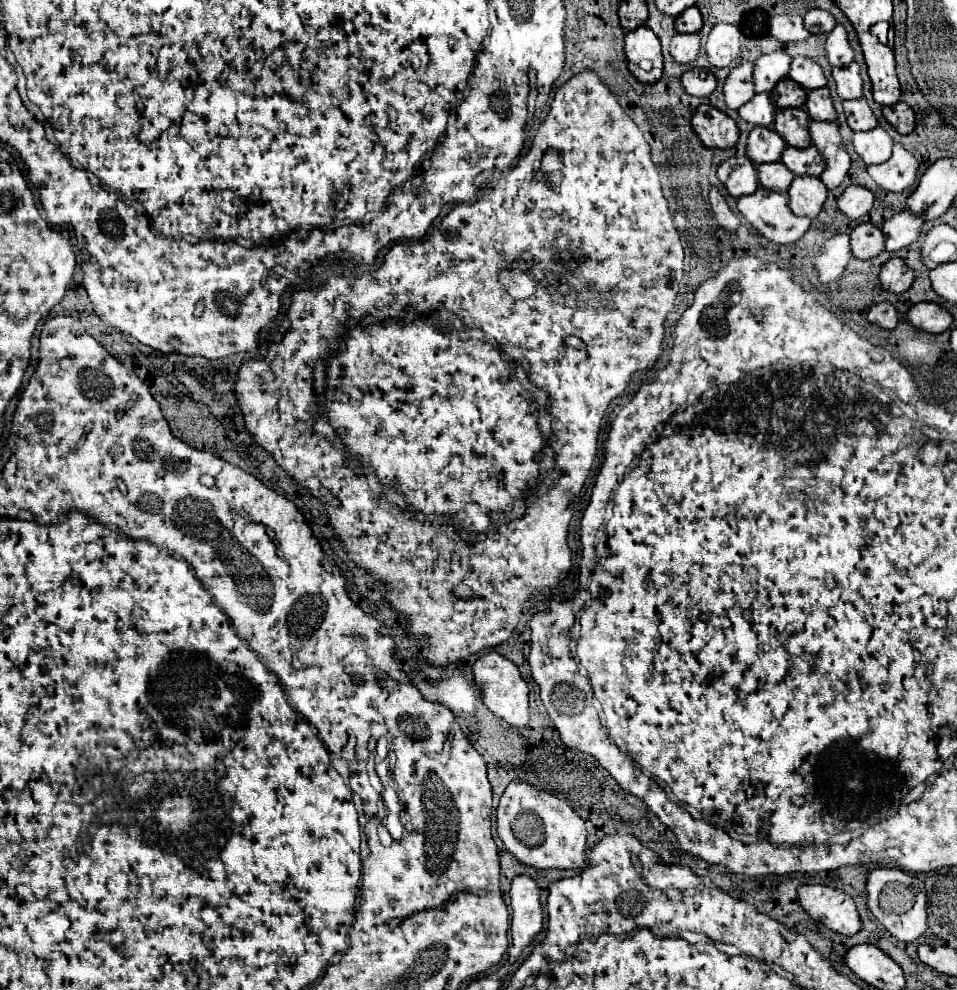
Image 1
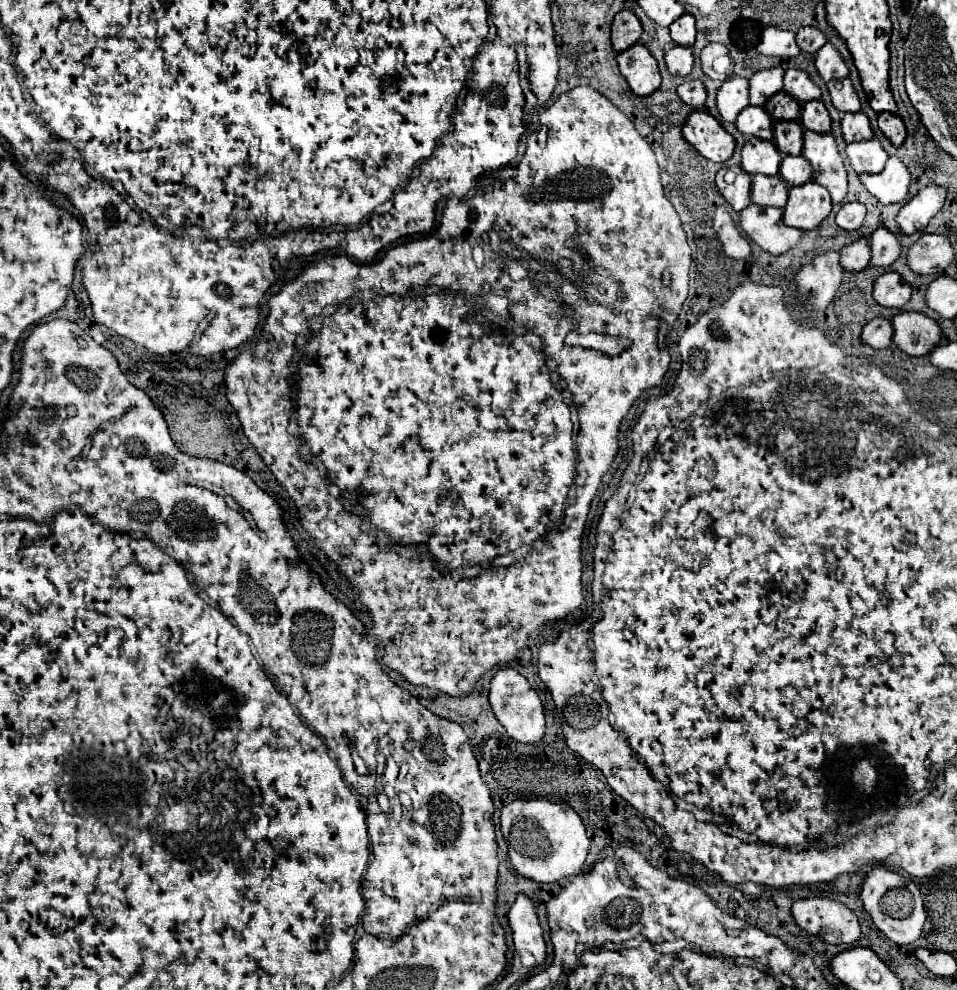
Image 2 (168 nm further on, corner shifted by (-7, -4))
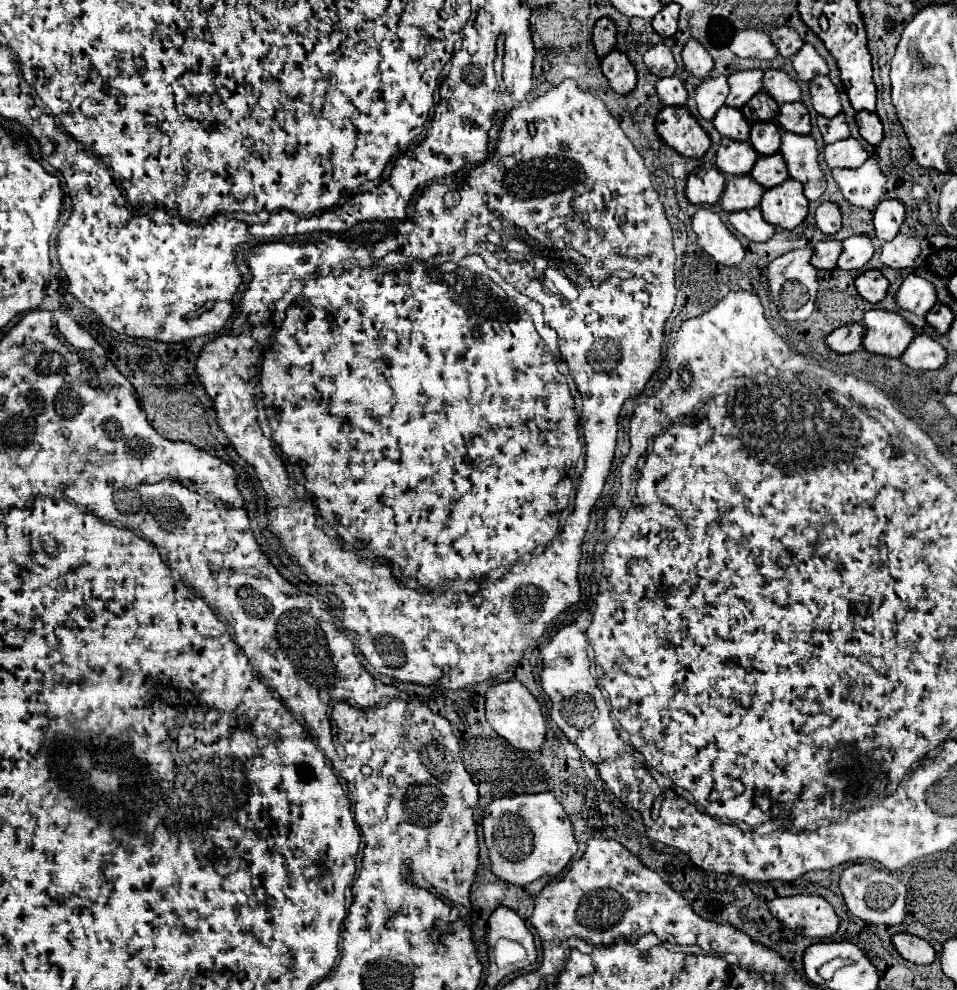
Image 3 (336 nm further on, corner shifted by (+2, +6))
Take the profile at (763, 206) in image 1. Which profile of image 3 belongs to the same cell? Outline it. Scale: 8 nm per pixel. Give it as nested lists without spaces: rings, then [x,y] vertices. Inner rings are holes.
[[[759,208],[731,212],[729,222],[737,232],[741,232],[745,238],[749,238],[753,242],[767,242],[775,234],[775,228],[763,220]]]

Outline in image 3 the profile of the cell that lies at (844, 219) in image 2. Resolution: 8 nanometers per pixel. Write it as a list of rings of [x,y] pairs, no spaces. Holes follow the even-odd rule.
[[[833,202],[821,204],[821,206],[815,210],[815,226],[817,226],[823,234],[827,234],[827,236],[835,234],[835,232],[841,228],[841,212],[839,212],[839,208],[837,208]]]

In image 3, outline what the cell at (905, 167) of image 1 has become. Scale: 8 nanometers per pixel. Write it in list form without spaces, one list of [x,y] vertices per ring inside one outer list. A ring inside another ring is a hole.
[[[873,158],[853,170],[835,168],[833,178],[843,198],[857,208],[875,208],[881,202],[883,186],[887,182],[887,176]]]

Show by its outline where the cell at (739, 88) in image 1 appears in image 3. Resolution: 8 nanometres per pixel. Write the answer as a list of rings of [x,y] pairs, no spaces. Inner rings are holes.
[[[707,78],[697,84],[695,88],[695,102],[697,102],[697,112],[701,118],[711,120],[717,110],[725,104],[725,96],[729,94],[727,88],[727,78]]]

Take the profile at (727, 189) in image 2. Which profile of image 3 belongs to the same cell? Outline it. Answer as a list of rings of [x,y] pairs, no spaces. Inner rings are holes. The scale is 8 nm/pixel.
[[[701,164],[695,172],[689,174],[685,184],[685,196],[691,204],[717,204],[717,196],[721,196],[721,184],[725,184],[725,176],[713,168],[713,164]]]

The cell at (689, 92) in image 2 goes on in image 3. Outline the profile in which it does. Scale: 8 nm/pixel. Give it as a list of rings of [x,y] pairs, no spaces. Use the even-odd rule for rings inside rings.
[[[659,78],[655,84],[657,96],[663,106],[683,106],[687,102],[687,90],[681,82],[681,78]]]

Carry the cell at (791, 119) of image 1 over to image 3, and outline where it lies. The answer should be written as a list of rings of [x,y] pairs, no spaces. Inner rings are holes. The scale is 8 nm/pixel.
[[[753,124],[749,144],[757,150],[759,156],[771,156],[777,152],[777,144],[781,144],[781,130],[777,124]]]

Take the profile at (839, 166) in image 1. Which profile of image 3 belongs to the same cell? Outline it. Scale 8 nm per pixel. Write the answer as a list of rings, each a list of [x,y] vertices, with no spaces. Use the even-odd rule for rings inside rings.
[[[783,132],[779,152],[787,164],[789,176],[803,184],[805,198],[817,200],[825,192],[825,178],[817,162],[815,140],[811,136],[793,136],[791,132]]]

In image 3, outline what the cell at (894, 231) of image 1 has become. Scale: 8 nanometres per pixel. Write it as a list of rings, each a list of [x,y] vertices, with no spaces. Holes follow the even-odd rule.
[[[853,236],[843,240],[843,250],[837,258],[839,270],[859,270],[873,256],[873,244],[867,236]]]

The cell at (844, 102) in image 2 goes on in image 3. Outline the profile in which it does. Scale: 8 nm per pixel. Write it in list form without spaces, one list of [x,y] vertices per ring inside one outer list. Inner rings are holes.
[[[815,76],[809,82],[809,94],[811,94],[813,108],[819,116],[833,118],[841,112],[841,102],[839,102],[837,88],[831,84],[831,80],[827,76]]]

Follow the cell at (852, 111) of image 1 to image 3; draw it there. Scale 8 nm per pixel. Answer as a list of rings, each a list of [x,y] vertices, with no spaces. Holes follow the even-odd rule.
[[[837,114],[835,118],[829,118],[829,120],[825,120],[825,116],[819,116],[817,126],[821,130],[825,144],[833,144],[833,142],[849,138],[849,126],[847,126],[843,114]]]

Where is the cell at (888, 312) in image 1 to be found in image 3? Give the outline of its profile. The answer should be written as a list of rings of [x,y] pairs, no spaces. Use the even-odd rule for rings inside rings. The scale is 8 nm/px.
[[[849,324],[833,330],[827,338],[825,344],[829,350],[835,354],[851,354],[861,348],[861,324]]]

